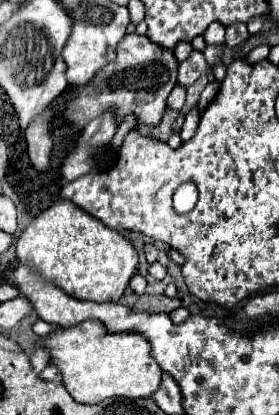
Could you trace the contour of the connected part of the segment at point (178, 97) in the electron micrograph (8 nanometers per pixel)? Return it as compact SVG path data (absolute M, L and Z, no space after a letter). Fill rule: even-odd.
M177 84L177 86L171 90L171 94L169 94L167 106L173 108L173 110L181 110L183 104L185 104L185 90L183 90L183 86Z

